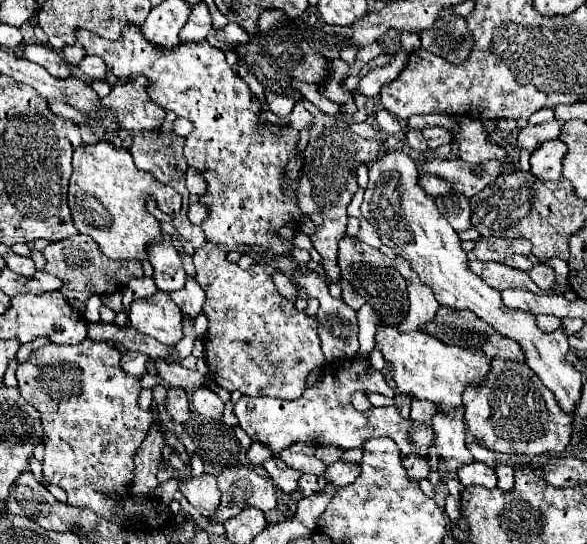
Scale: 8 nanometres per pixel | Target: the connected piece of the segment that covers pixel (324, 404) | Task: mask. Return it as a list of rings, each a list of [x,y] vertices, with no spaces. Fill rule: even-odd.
[[[337,360],[323,366],[323,382],[319,386],[307,388],[307,392],[299,400],[281,400],[271,396],[241,396],[235,404],[235,416],[241,428],[253,440],[261,440],[267,444],[275,454],[295,442],[309,442],[309,444],[335,444],[343,450],[361,448],[365,440],[375,436],[389,436],[399,444],[403,454],[403,466],[413,480],[421,480],[429,476],[429,462],[427,462],[427,446],[433,444],[433,428],[423,426],[413,420],[403,420],[397,412],[397,406],[389,408],[371,408],[367,412],[357,412],[351,404],[353,390],[369,390],[381,394],[395,394],[381,372],[373,370],[369,364],[359,360]],[[407,436],[413,436],[419,450],[413,450],[407,444]]]

